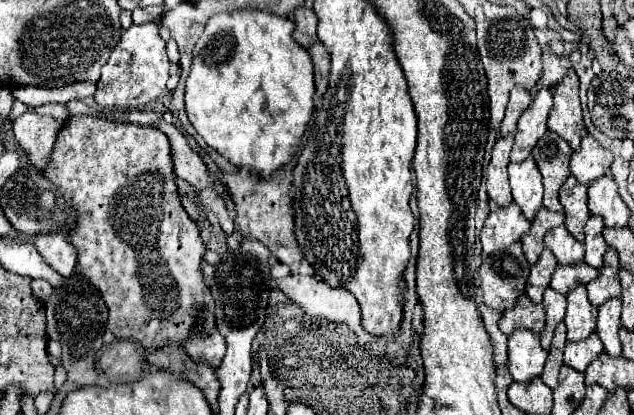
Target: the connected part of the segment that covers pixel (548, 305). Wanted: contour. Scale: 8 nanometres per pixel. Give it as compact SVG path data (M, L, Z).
M548 287L548 289L544 291L544 301L542 301L542 305L544 305L544 309L546 309L546 327L544 327L544 331L540 333L540 339L542 339L542 347L548 349L556 325L564 319L564 313L566 313L566 297Z

